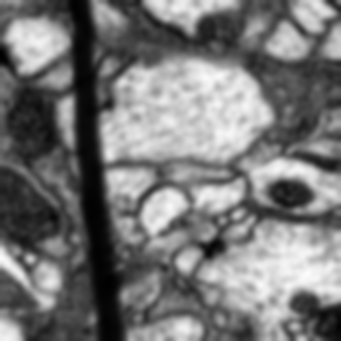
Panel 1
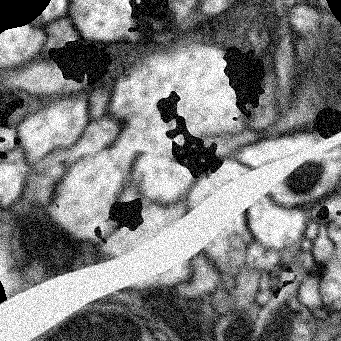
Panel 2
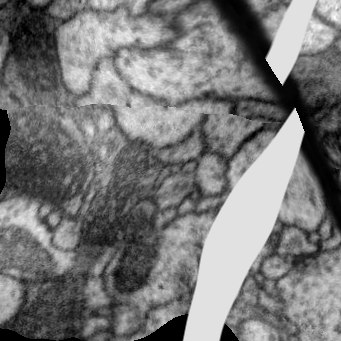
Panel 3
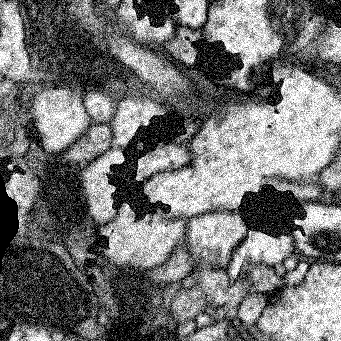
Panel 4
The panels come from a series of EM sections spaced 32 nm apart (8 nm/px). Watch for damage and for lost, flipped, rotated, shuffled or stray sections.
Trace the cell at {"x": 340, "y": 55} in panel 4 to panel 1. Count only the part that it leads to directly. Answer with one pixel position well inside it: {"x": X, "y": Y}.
{"x": 287, "y": 45}

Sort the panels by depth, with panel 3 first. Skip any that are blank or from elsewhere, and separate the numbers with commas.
3, 4, 1, 2

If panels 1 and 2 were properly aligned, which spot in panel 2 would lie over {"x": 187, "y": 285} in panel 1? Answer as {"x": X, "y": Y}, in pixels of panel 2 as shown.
{"x": 323, "y": 312}

